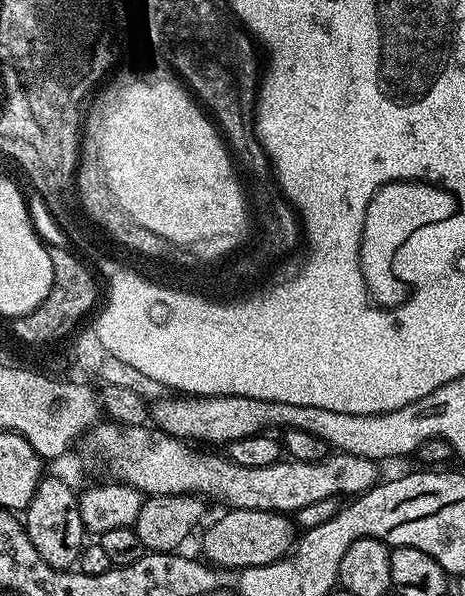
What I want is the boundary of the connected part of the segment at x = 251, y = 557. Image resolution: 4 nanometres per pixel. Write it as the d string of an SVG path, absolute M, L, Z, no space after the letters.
M229 509L224 514L218 523L210 525L205 535L205 551L214 564L221 563L217 565L225 569L271 565L293 550L299 535L294 520L280 511Z

